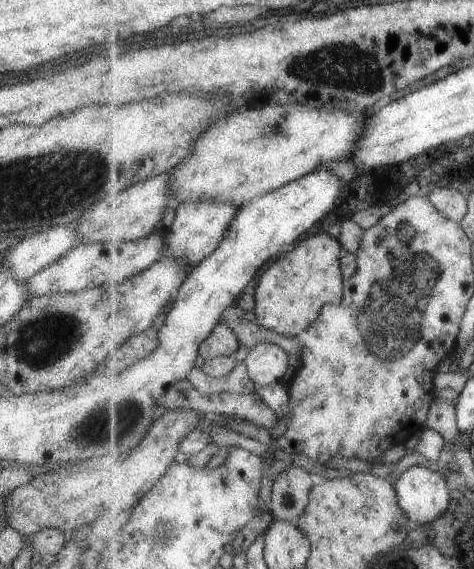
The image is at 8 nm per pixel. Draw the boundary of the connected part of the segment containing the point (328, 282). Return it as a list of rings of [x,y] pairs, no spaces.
[[[326,231],[309,238],[304,237],[288,255],[284,255],[280,261],[276,259],[274,265],[261,275],[256,290],[255,320],[262,327],[277,331],[288,337],[299,336],[306,331],[318,319],[324,305],[328,305],[328,303],[340,305],[343,301],[342,295],[344,295],[346,281],[341,267],[343,254],[344,249],[339,238],[328,235]]]

